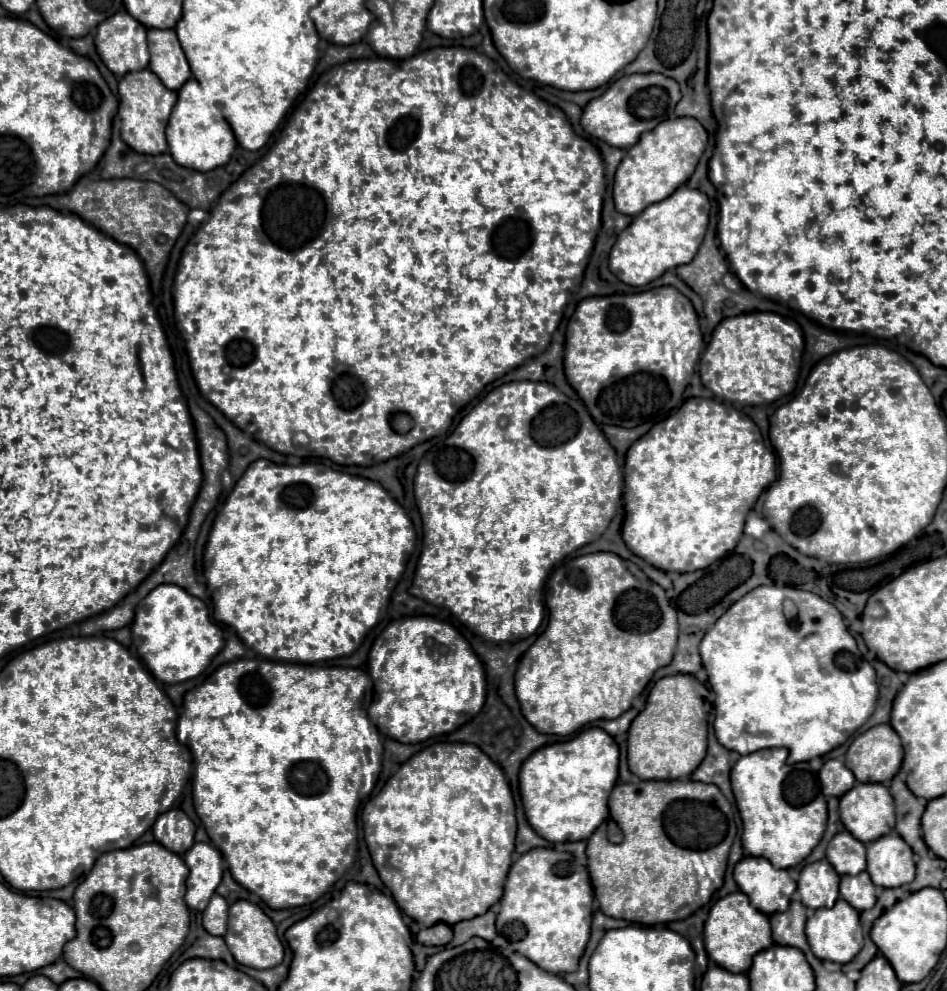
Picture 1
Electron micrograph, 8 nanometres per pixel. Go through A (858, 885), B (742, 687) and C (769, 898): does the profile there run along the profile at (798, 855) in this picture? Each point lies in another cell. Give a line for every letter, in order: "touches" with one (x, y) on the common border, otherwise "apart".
A: apart
B: touches (781, 747)
C: touches (766, 859)

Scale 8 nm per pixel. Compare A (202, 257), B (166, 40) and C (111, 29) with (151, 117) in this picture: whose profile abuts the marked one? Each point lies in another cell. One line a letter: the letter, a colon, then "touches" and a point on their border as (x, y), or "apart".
A: apart
B: touches (161, 80)
C: touches (132, 71)

